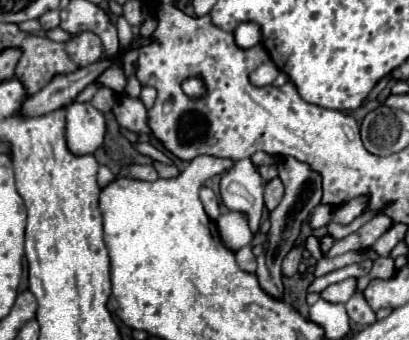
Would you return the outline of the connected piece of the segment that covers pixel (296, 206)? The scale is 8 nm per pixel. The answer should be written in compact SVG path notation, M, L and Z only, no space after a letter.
M286 156L286 158L278 160L278 172L280 172L280 180L282 180L282 184L286 188L286 194L284 194L282 202L276 206L276 210L270 214L272 228L270 228L266 244L264 244L264 252L262 252L262 256L258 256L258 270L256 270L260 286L270 296L274 296L274 298L282 298L282 272L280 272L280 264L282 264L284 256L296 244L296 238L298 238L302 222L310 218L310 212L320 204L320 198L322 198L320 176L316 172L312 172L308 168L308 164L302 164L302 162Z

